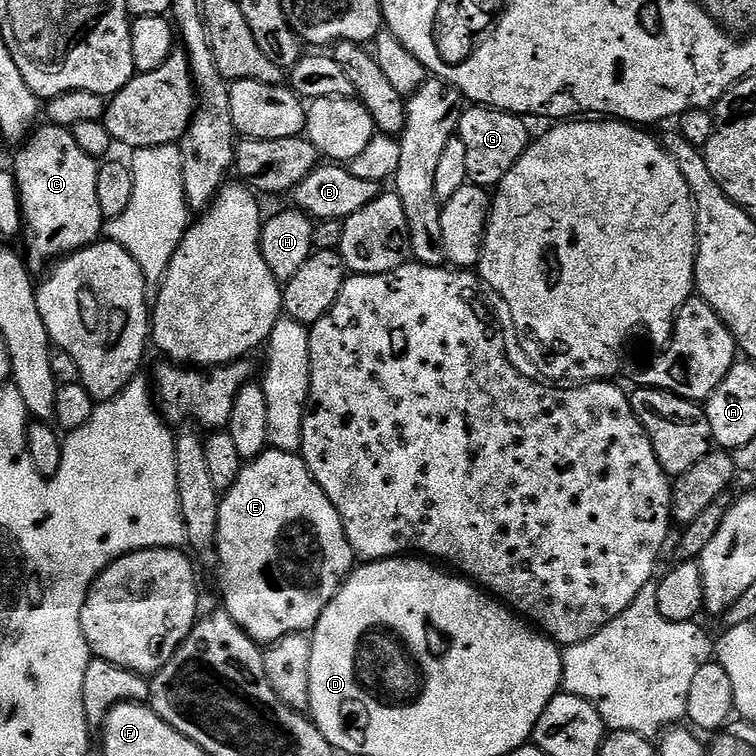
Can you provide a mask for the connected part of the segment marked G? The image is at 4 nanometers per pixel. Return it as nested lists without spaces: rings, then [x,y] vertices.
[[[468,106],[461,111],[458,134],[466,150],[466,174],[468,183],[485,190],[495,189],[506,178],[506,174],[516,165],[518,158],[530,143],[527,119],[511,112],[499,112],[497,108]]]

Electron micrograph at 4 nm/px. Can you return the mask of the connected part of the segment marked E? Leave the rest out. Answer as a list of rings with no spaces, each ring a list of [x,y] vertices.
[[[269,450],[260,455],[256,460],[249,460],[241,468],[234,486],[229,492],[223,493],[218,514],[218,538],[216,539],[216,554],[218,557],[218,569],[220,568],[220,588],[224,591],[223,611],[235,622],[246,635],[257,644],[267,646],[276,640],[286,638],[295,632],[308,634],[315,629],[316,624],[322,618],[326,606],[338,594],[338,590],[348,579],[354,568],[352,547],[346,538],[346,530],[342,526],[342,518],[338,510],[326,498],[326,494],[318,487],[316,480],[310,474],[304,457],[295,452],[278,452]]]

